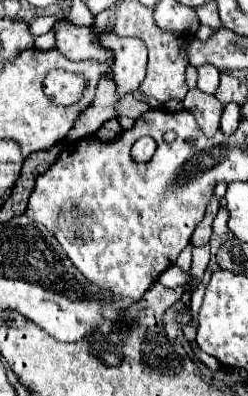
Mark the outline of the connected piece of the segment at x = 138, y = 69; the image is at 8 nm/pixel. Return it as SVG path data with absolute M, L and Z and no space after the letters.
M103 32L100 43L115 50L113 64L113 82L117 86L117 94L125 96L135 92L147 72L147 48L139 38L117 38L115 34Z

